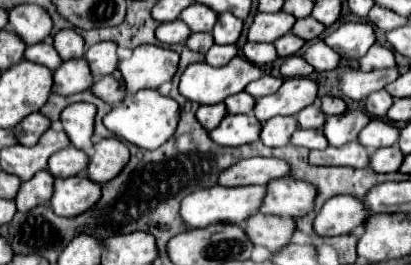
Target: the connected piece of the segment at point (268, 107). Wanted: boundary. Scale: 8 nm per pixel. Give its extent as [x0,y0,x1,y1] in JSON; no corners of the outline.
[253,77,317,123]

